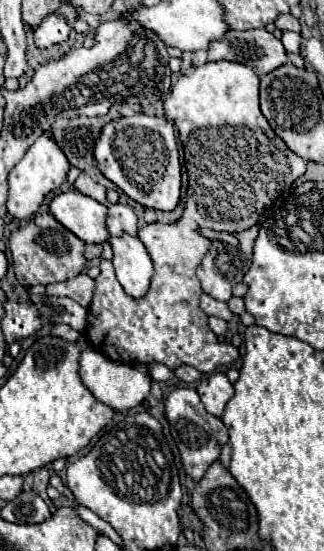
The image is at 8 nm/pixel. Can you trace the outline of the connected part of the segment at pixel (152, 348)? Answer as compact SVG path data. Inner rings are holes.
M208 62L204 66L196 66L190 74L180 76L180 80L172 86L172 90L164 98L164 112L170 122L178 128L180 142L184 146L184 168L188 176L186 190L186 206L180 220L172 224L154 222L144 226L138 232L138 238L146 246L148 254L154 262L154 276L150 290L144 298L128 298L122 286L114 276L114 268L110 268L110 260L102 260L100 276L96 278L96 292L88 312L88 328L86 338L90 346L114 362L124 364L150 364L162 362L170 370L176 370L182 364L194 366L196 370L208 374L214 372L222 364L232 364L238 360L240 352L232 344L220 344L216 336L208 328L208 316L198 306L198 296L202 294L200 280L196 278L196 268L206 256L212 240L202 236L198 230L216 230L216 232L244 232L252 228L266 206L272 204L284 190L288 190L296 178L306 172L306 162L288 150L284 140L276 136L258 106L258 74L240 66L238 62Z

